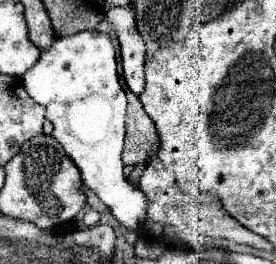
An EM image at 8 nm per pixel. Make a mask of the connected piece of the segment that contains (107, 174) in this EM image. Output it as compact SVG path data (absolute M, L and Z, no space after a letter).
M83 30L73 36L55 38L47 50L41 50L39 62L31 70L25 72L23 88L37 104L47 108L45 118L55 126L51 136L61 144L65 154L75 162L75 166L81 172L83 184L101 198L101 202L109 208L109 212L121 226L127 226L127 228L135 230L139 236L143 236L147 198L141 194L141 190L133 188L125 180L123 162L121 162L123 140L125 140L127 98L125 98L125 92L119 82L115 54L117 54L117 40L113 34L107 34L107 32Z

